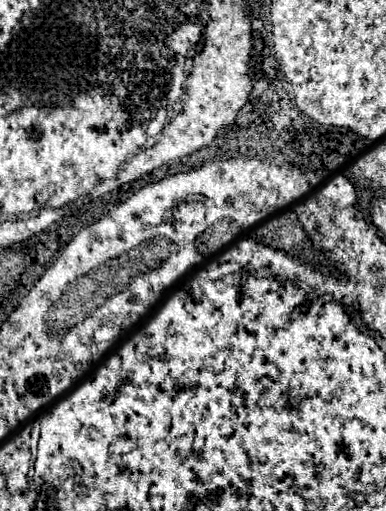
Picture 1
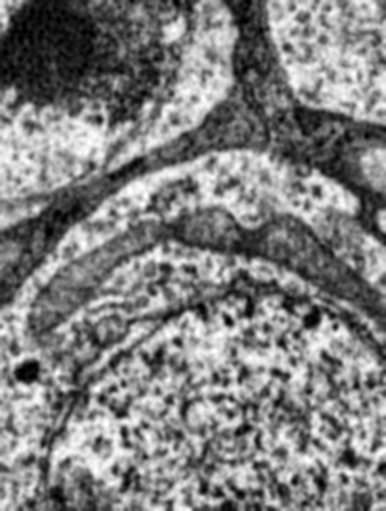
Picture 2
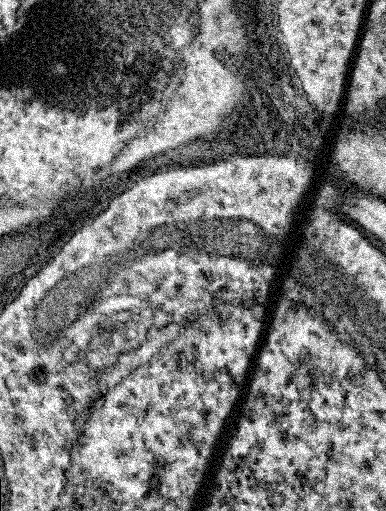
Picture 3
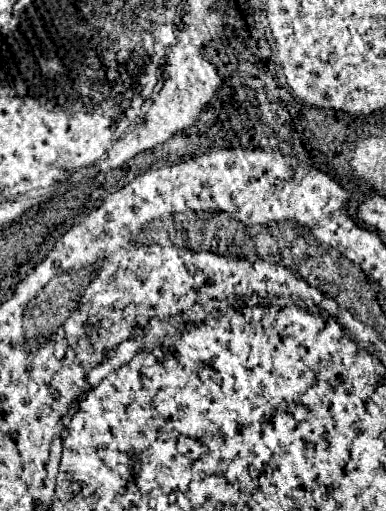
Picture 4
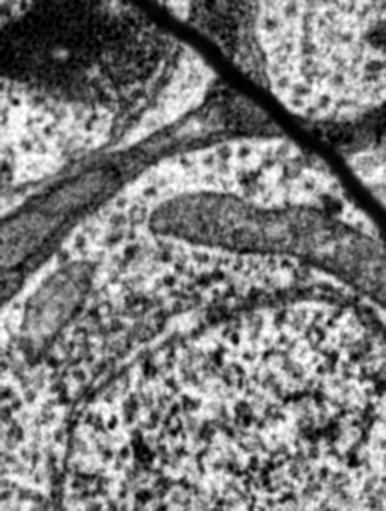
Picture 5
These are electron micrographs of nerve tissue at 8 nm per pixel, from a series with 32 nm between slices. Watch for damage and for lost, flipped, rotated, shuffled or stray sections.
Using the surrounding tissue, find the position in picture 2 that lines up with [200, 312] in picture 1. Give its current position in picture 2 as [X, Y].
[211, 326]

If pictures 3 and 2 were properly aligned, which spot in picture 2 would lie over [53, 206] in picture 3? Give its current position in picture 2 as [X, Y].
[43, 203]

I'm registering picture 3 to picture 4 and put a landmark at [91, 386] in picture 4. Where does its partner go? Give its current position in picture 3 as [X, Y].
[108, 392]

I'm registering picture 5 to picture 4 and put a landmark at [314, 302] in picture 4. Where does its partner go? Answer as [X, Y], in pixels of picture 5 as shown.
[330, 285]

